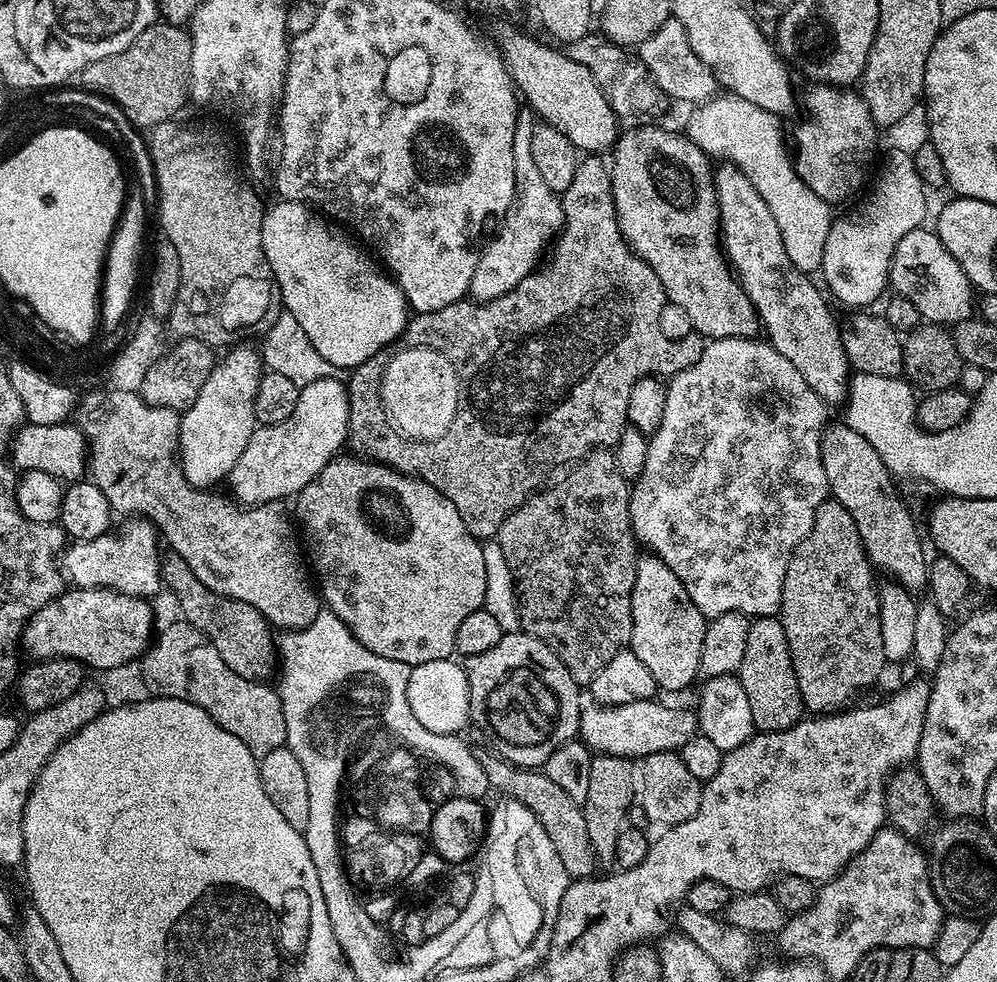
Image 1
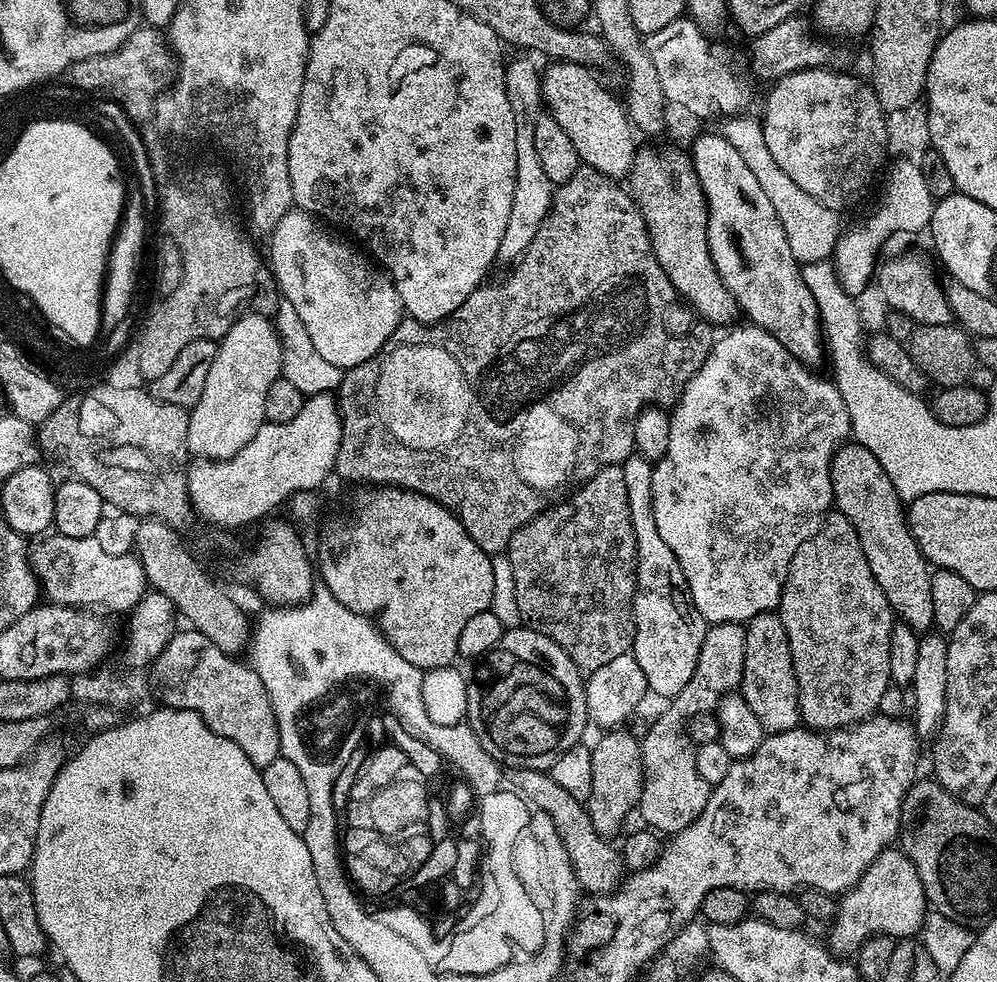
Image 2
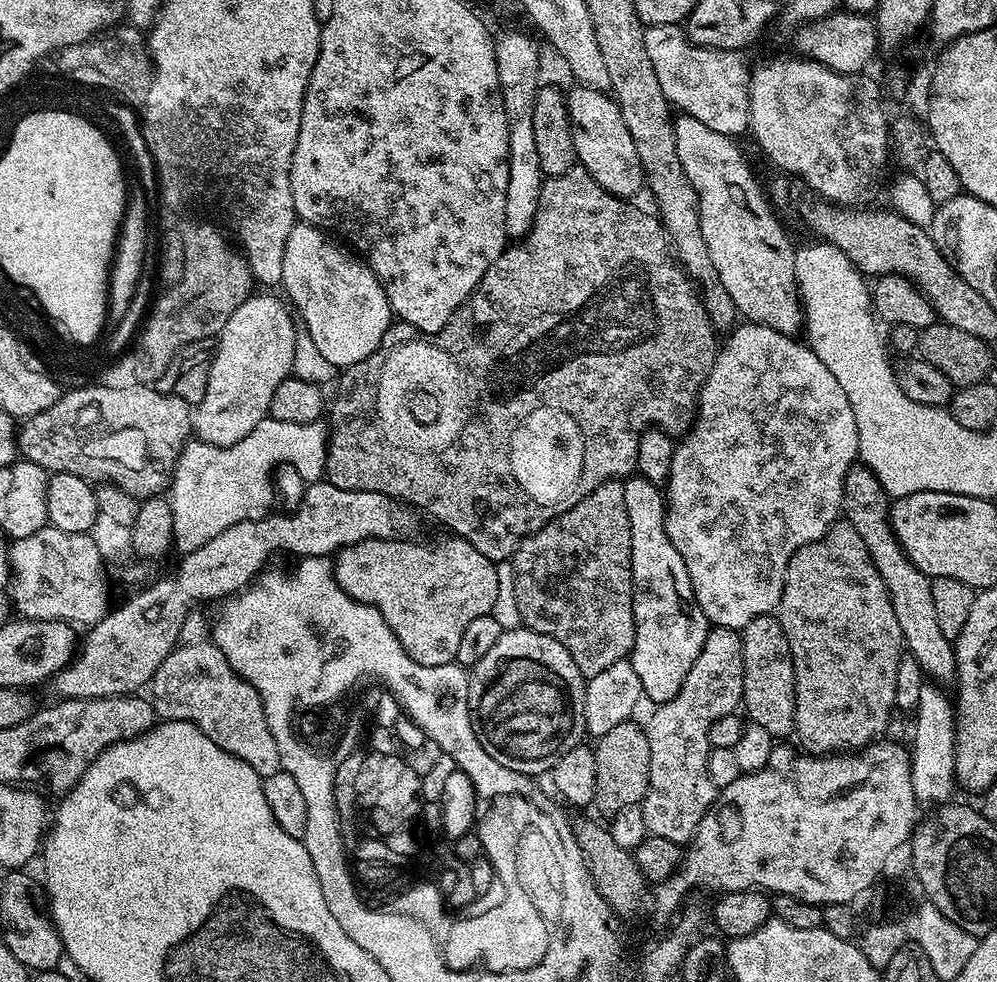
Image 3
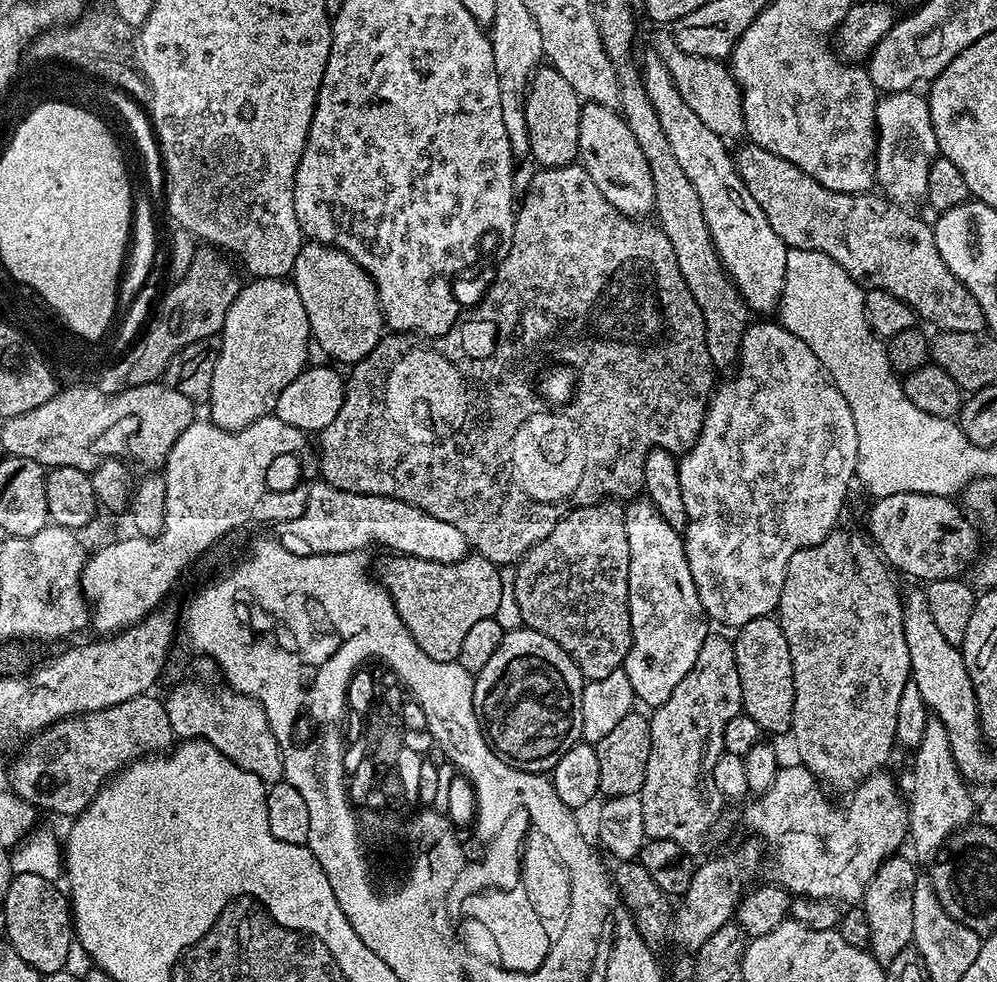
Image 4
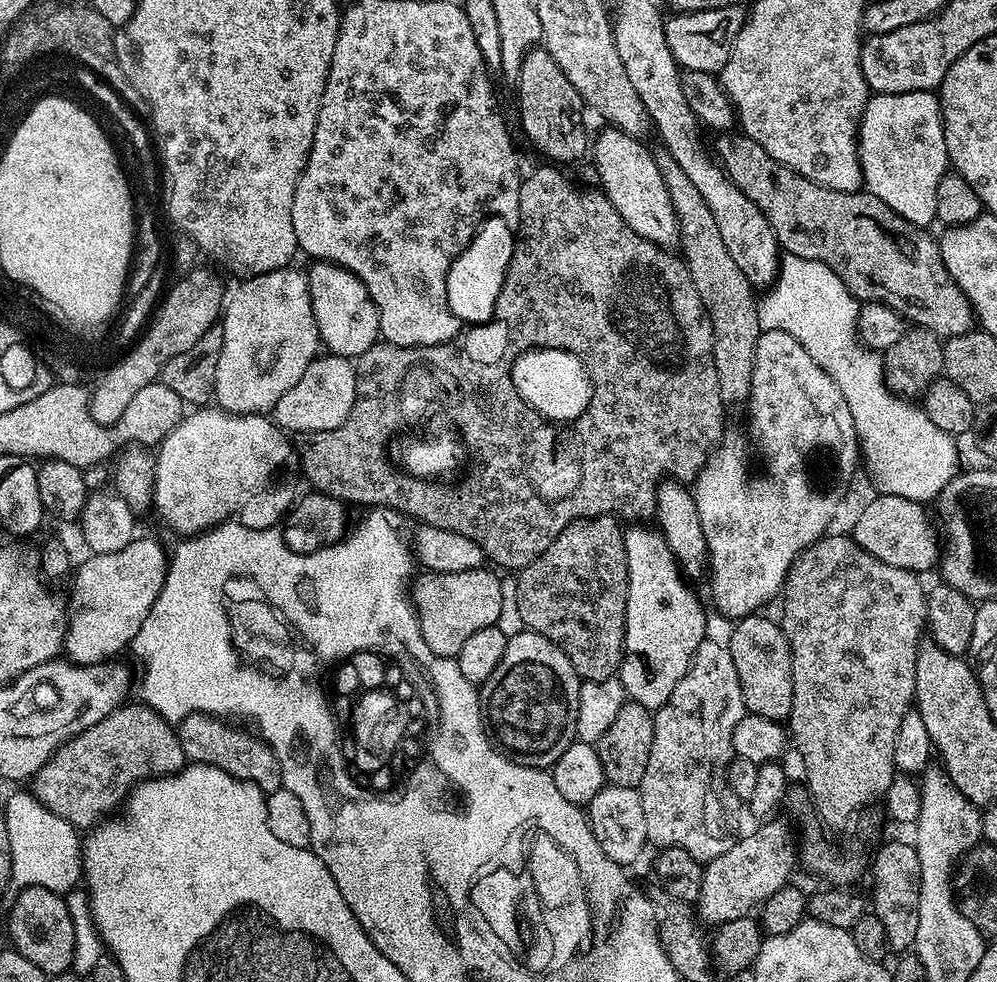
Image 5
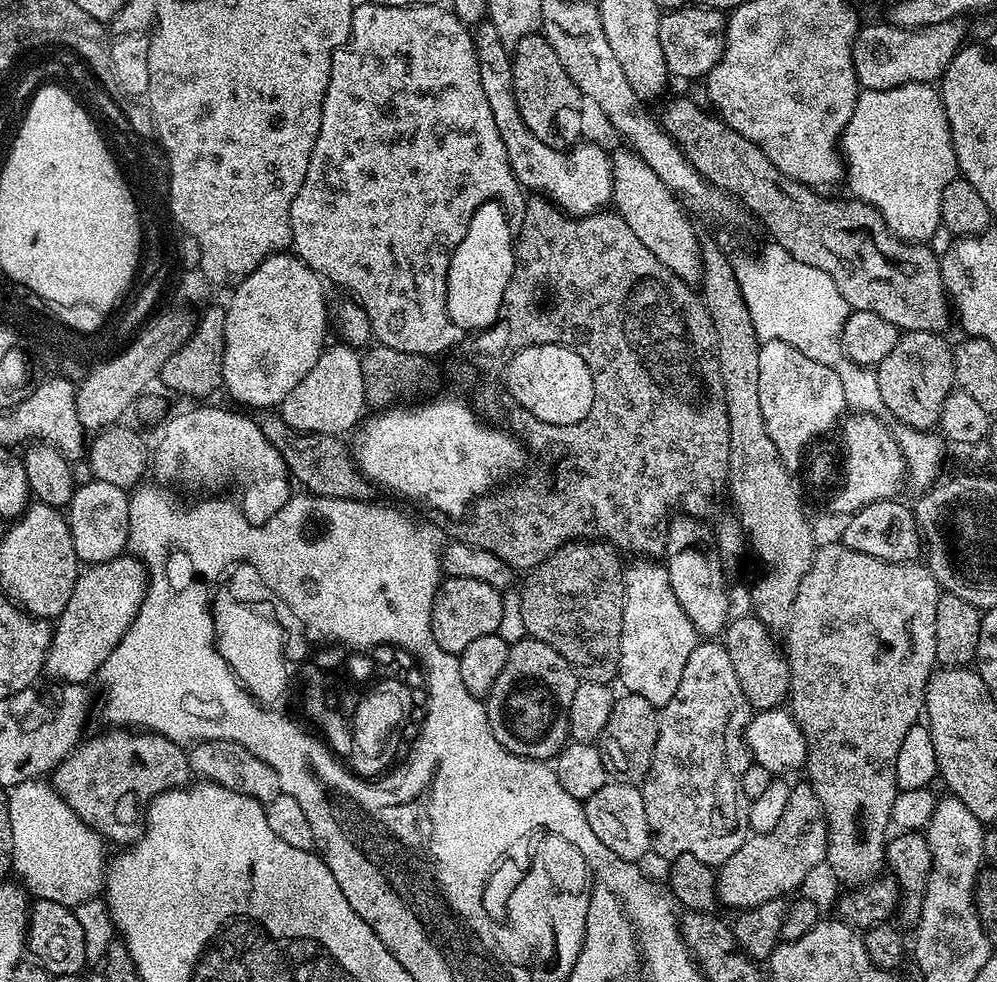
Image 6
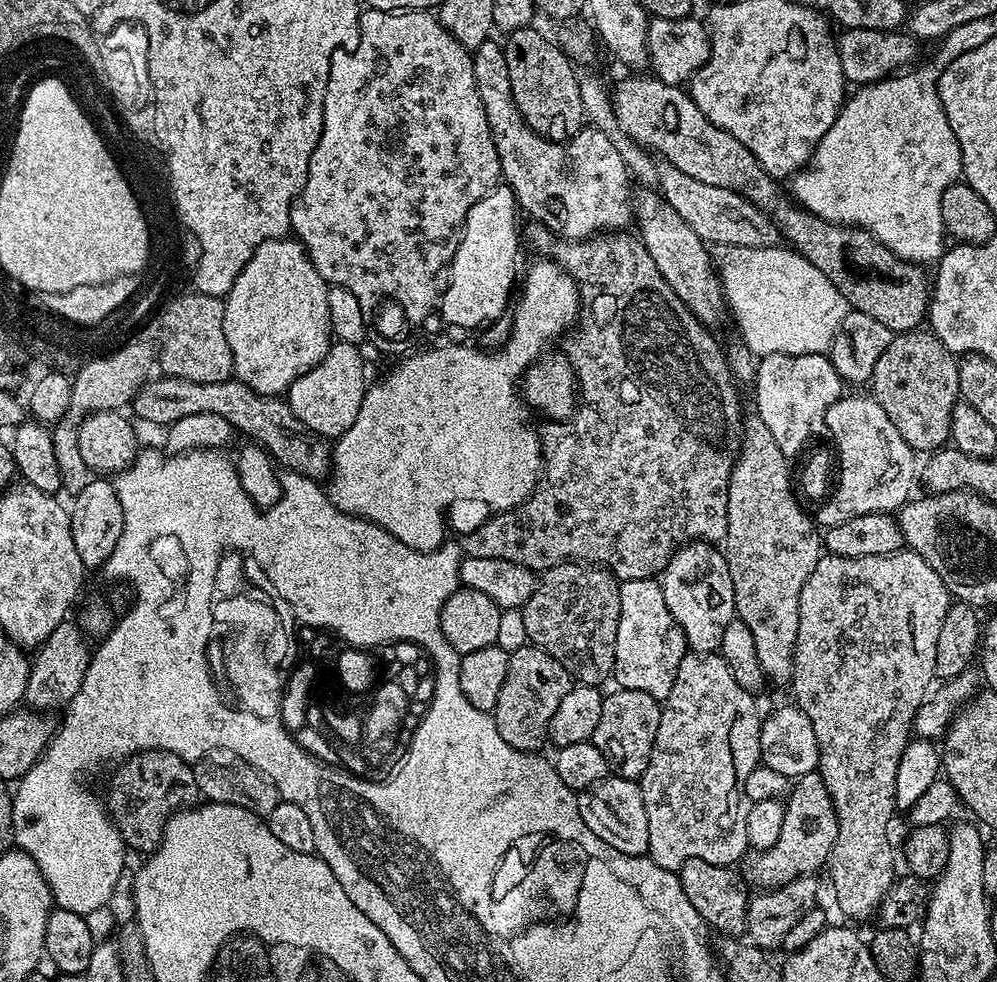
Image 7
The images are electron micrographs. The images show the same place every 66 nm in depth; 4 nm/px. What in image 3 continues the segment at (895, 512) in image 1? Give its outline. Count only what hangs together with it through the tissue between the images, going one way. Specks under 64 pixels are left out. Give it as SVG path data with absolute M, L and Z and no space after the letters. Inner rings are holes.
M857 463L848 471L844 479L842 516L850 526L854 526L854 530L858 530L858 538L866 542L870 558L878 574L882 574L882 582L886 582L906 652L917 660L925 677L937 676L940 680L951 681L956 675L956 649L953 641L947 640L938 627L932 580L919 572L910 558L906 558L888 521L889 507L890 497L882 482L878 482L876 475L864 463Z

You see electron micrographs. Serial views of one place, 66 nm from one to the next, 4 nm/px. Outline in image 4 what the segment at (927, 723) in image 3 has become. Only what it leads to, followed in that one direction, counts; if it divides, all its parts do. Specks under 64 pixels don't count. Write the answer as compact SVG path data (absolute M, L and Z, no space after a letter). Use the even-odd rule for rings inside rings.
M929 719L925 734L914 749L914 755L916 761L912 764L912 800L910 796L907 801L910 844L916 847L918 855L932 858L947 845L951 836L955 836L973 819L974 800L972 804L969 785L954 762L948 731L940 720Z

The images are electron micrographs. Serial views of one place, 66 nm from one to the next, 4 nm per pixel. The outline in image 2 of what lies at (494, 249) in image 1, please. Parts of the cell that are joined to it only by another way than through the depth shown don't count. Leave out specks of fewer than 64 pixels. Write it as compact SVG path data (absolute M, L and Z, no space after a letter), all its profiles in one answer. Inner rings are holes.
M520 54L517 60L509 59L504 69L504 81L506 82L506 98L510 98L510 106L514 110L514 158L516 159L516 177L514 178L514 202L510 210L510 222L506 222L506 234L502 234L502 246L500 247L499 259L501 261L515 262L520 259L520 255L534 242L534 234L538 234L538 226L548 216L548 211L552 208L552 198L554 195L554 185L550 178L546 178L546 173L542 170L542 162L538 158L538 153L534 150L534 122L542 114L542 97L540 95L540 82L542 79L541 69L536 69L536 64L532 60L527 60L527 55Z

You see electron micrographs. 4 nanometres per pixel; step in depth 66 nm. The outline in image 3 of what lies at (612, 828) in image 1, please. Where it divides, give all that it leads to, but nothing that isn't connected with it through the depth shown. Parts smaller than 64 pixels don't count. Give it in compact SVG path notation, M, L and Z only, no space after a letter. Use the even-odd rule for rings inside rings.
M625 722L614 726L595 741L598 786L594 808L605 814L626 810L626 806L643 805L650 778L650 742L648 733L636 722Z

